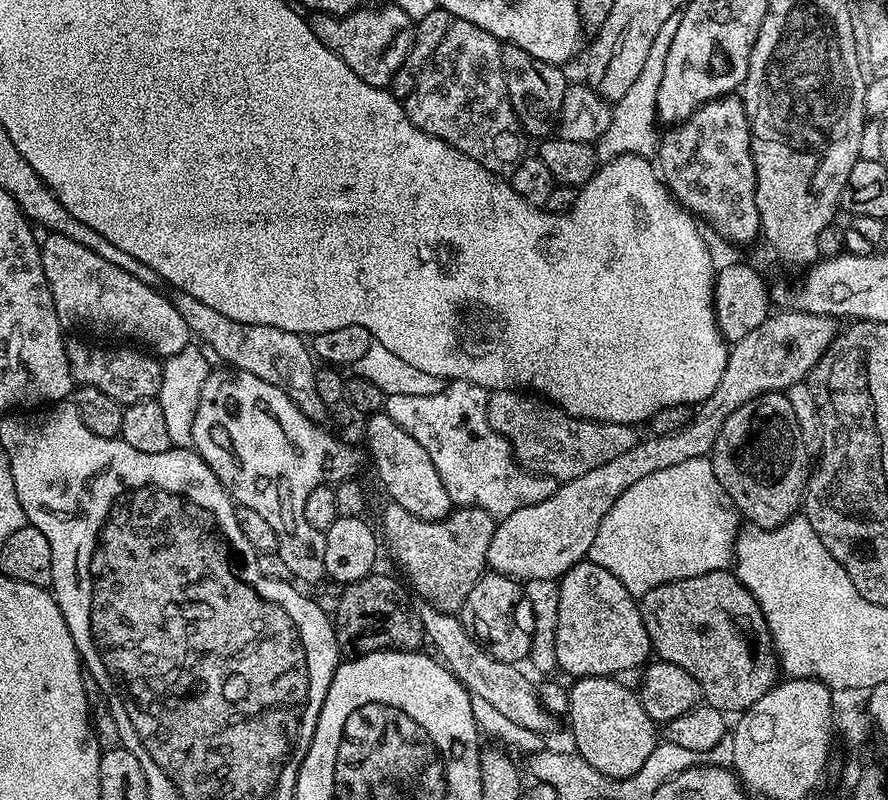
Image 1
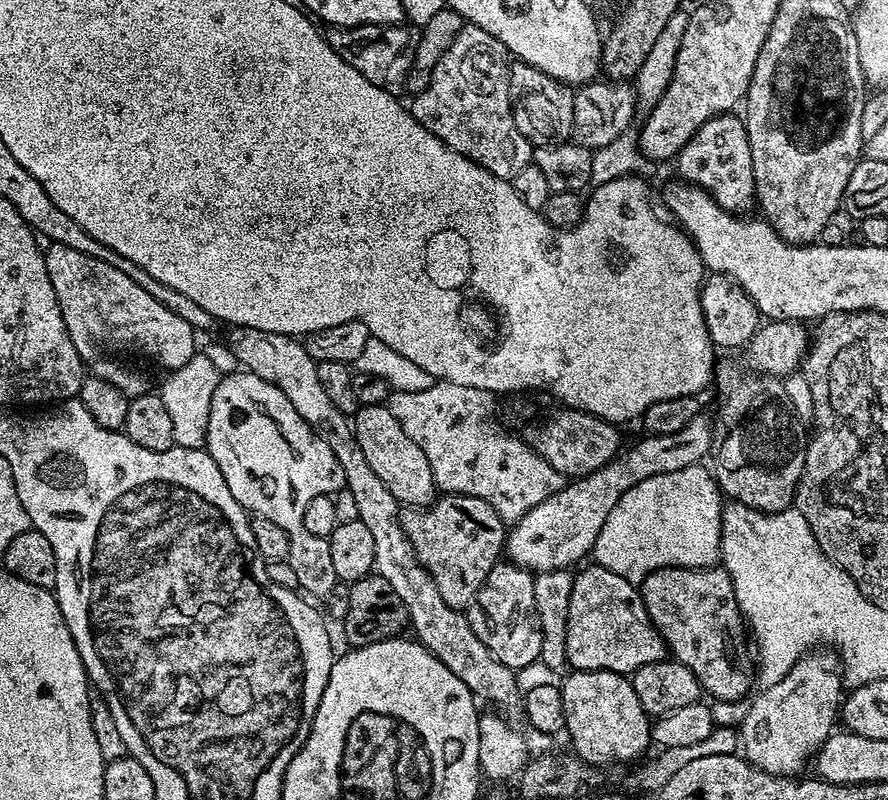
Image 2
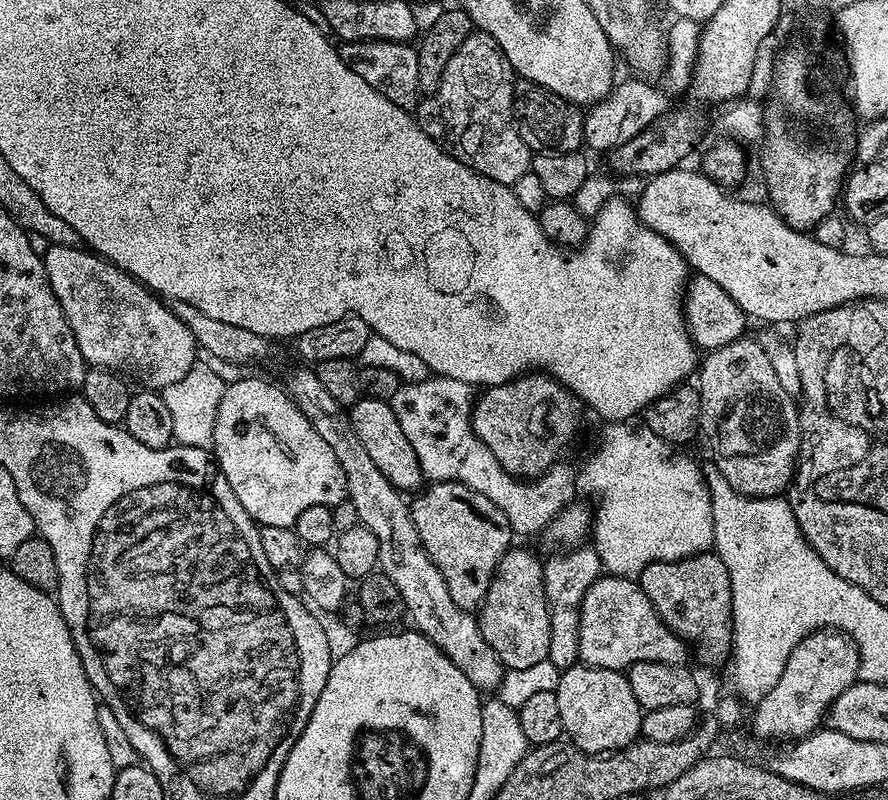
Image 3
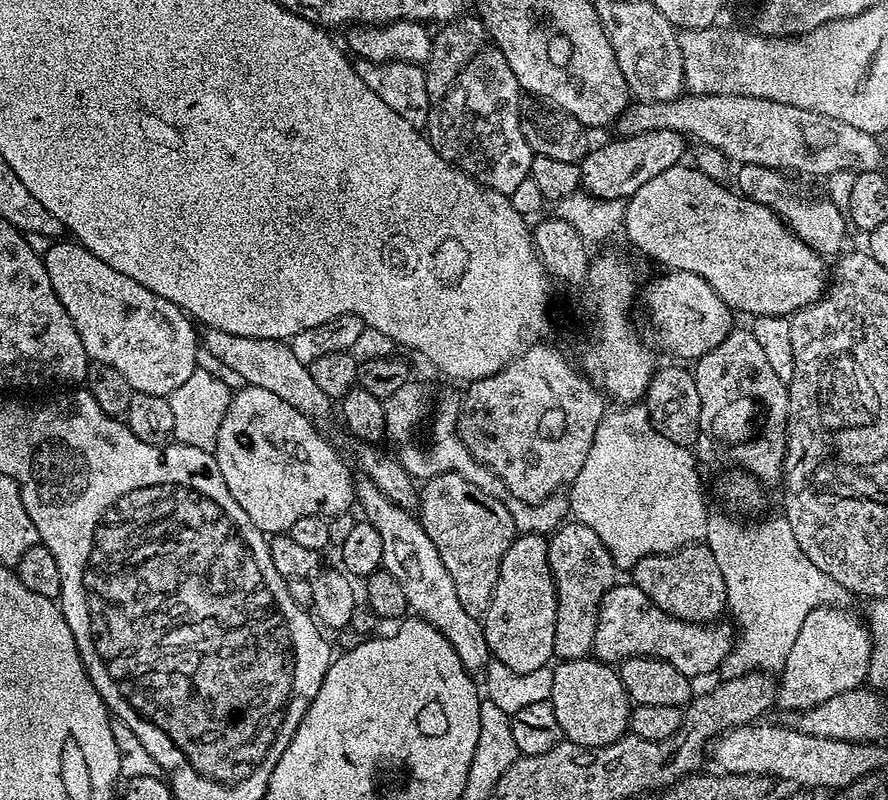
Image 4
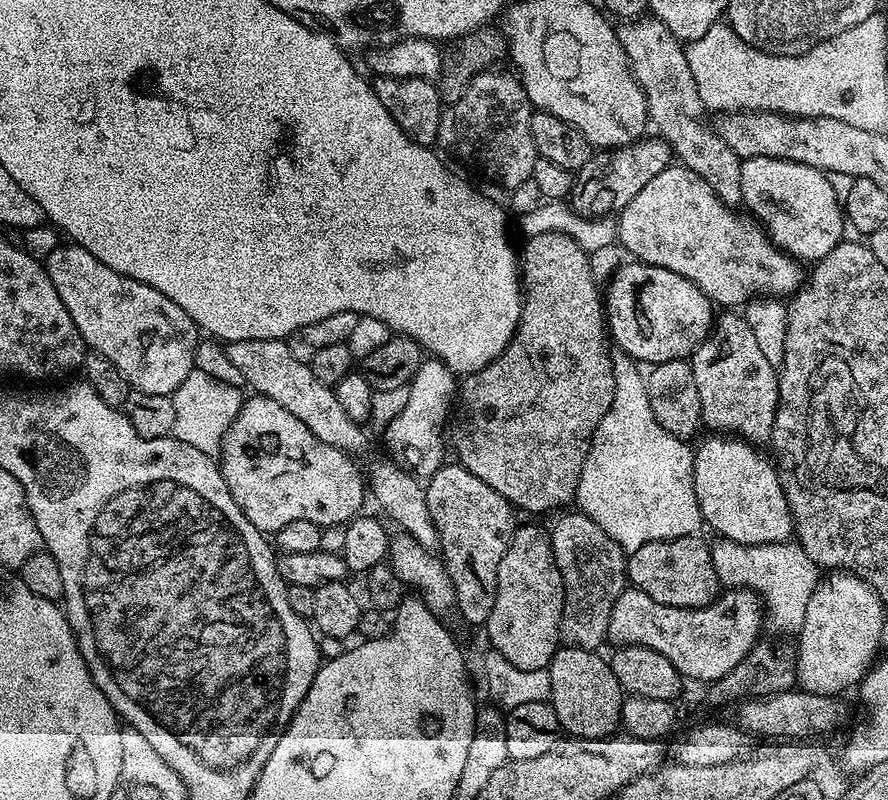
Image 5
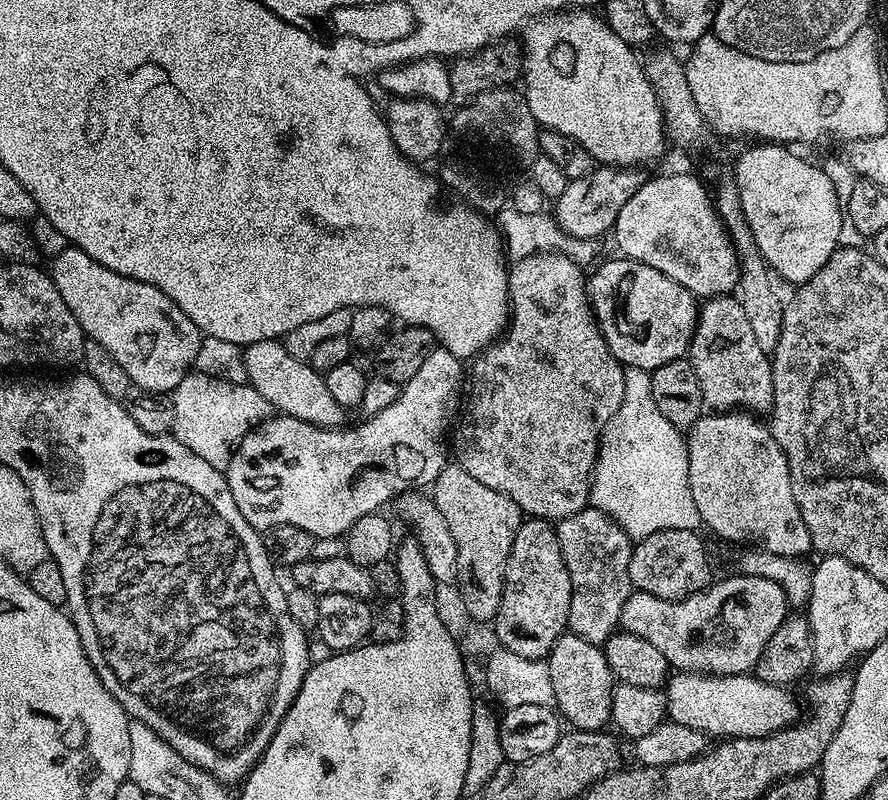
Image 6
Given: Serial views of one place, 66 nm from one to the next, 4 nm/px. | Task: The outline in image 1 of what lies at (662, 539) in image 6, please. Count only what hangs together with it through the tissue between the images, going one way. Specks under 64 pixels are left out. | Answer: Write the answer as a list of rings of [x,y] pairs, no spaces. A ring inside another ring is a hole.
[[[731,571],[707,572],[654,586],[654,590],[639,597],[638,603],[652,652],[659,659],[682,666],[686,674],[691,674],[694,682],[698,682],[703,703],[725,714],[739,714],[776,687],[781,671],[772,646],[772,635],[768,633],[758,602]]]

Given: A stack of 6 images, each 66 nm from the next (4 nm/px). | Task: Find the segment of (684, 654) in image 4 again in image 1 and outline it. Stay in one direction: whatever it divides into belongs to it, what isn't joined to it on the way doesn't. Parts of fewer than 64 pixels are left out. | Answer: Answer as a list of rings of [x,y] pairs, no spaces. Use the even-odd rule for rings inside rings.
[[[585,558],[570,570],[566,570],[566,574],[560,577],[558,583],[560,590],[558,592],[558,630],[556,631],[558,662],[556,666],[561,673],[569,672],[572,678],[615,677],[620,674],[616,672],[628,672],[636,667],[639,669],[649,659],[647,656],[652,652],[652,643],[646,634],[646,626],[642,622],[637,597],[632,596],[630,590],[626,590],[626,586],[622,586],[622,582],[618,582],[614,574],[610,574],[610,570],[598,566],[590,558]]]

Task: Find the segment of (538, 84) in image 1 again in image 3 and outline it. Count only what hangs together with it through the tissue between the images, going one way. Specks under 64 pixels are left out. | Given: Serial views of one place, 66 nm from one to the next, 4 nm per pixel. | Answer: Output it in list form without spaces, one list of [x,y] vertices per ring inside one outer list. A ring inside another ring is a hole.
[[[517,79],[512,85],[512,118],[516,121],[520,137],[533,153],[581,151],[585,143],[584,115],[577,105],[534,82]]]

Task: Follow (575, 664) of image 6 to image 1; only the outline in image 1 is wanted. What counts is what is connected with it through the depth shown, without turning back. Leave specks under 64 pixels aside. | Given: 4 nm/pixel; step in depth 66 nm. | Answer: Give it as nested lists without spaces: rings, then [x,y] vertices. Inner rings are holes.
[[[582,676],[571,685],[568,694],[568,715],[566,723],[572,727],[572,740],[575,751],[580,754],[594,768],[609,776],[610,779],[630,778],[646,763],[646,758],[658,743],[658,725],[656,721],[646,714],[639,695],[632,692],[624,684],[619,684],[619,679],[611,676]]]

